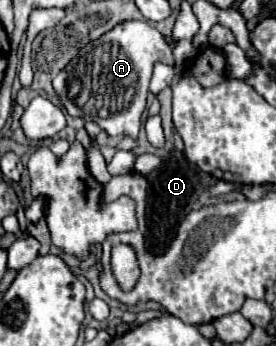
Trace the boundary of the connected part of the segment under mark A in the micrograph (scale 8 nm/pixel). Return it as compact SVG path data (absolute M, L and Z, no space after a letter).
M122 21L96 41L84 45L80 53L54 79L54 89L74 117L98 123L110 135L130 135L138 139L140 117L146 109L146 93L156 61L174 65L172 47L148 21Z

